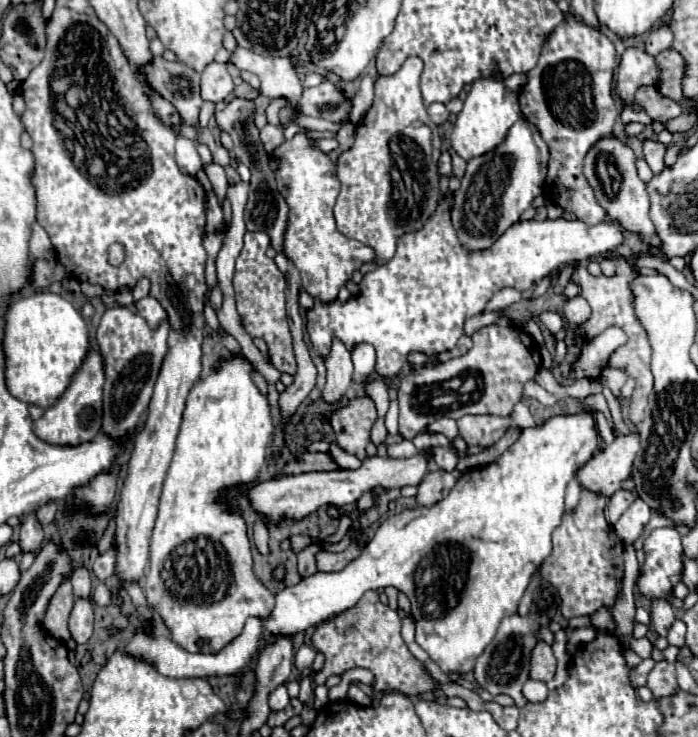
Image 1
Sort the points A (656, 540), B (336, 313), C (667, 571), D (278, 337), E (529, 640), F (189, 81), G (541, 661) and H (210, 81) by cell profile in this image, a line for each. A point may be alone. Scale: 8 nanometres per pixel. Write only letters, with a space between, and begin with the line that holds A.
A C
B
D
E
F
G
H

